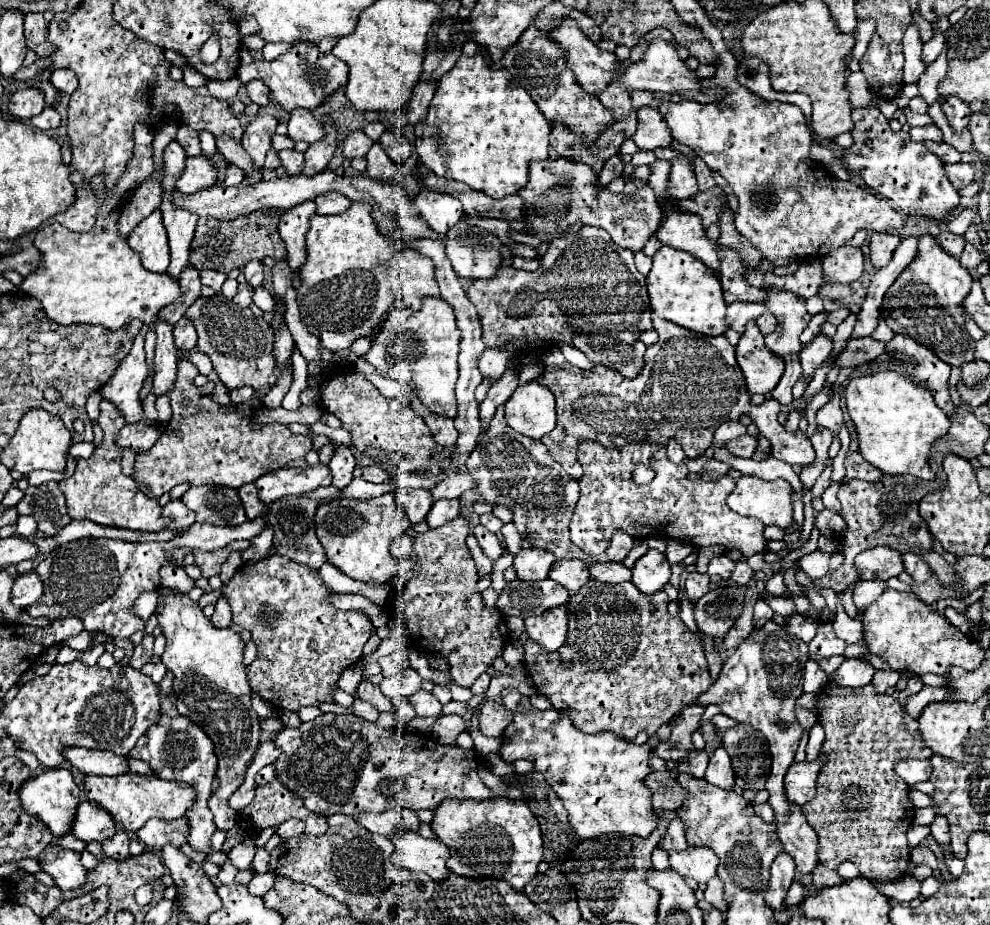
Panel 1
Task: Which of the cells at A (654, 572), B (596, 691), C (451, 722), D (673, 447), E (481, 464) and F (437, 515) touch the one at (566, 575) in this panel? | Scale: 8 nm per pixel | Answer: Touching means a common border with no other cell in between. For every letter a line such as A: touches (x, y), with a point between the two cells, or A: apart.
A: apart
B: touches (581, 588)
C: apart
D: apart
E: touches (573, 558)
F: apart

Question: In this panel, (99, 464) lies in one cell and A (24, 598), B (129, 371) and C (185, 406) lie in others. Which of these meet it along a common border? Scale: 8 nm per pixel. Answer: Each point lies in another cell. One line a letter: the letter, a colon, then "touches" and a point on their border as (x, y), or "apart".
A: apart
B: touches (116, 408)
C: touches (151, 496)

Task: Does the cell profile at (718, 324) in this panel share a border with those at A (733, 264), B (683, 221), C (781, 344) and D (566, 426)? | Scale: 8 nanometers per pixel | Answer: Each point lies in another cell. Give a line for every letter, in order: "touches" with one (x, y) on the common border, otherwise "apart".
A: touches (722, 291)
B: touches (694, 256)
C: apart
D: touches (685, 328)

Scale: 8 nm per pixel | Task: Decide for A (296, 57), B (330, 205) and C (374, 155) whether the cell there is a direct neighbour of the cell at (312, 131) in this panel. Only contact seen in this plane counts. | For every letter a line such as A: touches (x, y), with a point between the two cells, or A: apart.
A: touches (301, 109)
B: apart
C: apart

